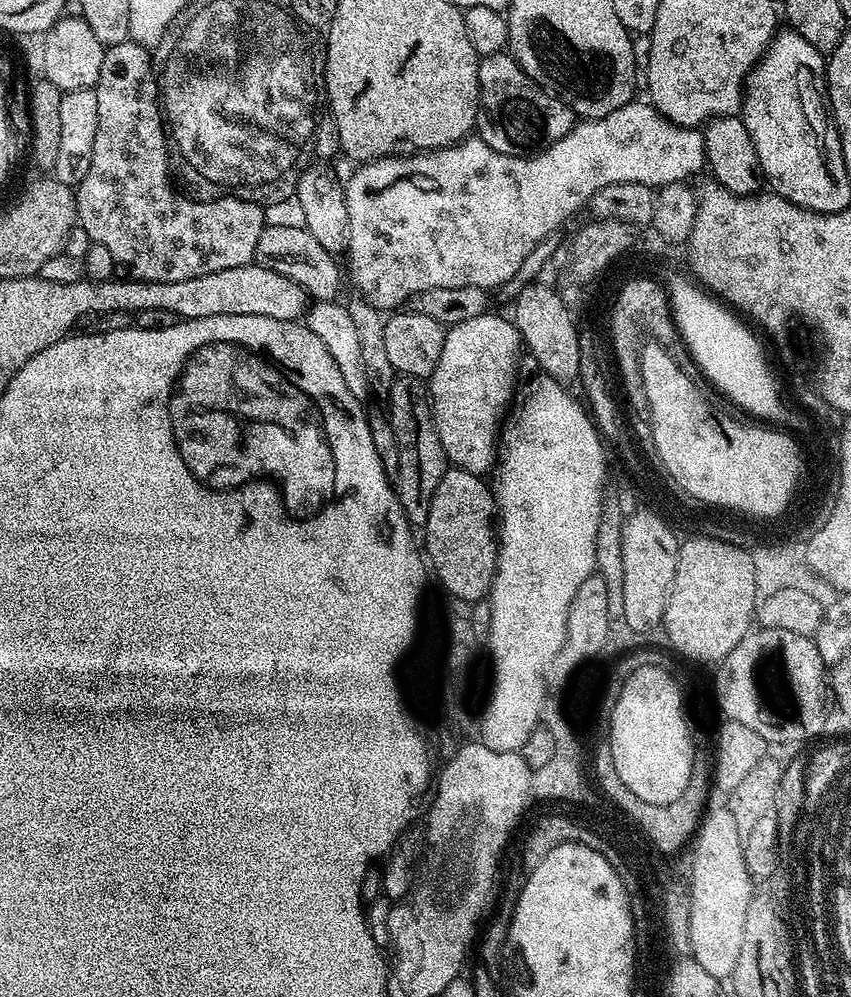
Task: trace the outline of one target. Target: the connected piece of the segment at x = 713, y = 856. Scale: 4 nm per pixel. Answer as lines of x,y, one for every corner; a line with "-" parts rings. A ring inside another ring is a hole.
726,806
711,812
712,809
701,819
691,845
690,956
698,962
698,966
702,966
702,970
706,970
706,974
723,981
731,977
738,962
742,930
746,926
746,906
750,906
754,895
754,878
746,866
734,814
730,814

